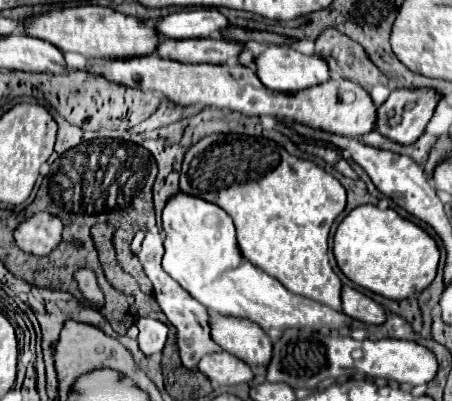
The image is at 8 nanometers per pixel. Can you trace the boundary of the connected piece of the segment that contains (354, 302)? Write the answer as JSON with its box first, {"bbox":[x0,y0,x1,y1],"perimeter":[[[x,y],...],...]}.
{"bbox":[342,285,384,323],"perimeter":[[[348,285],[342,287],[342,311],[352,319],[360,319],[362,323],[384,323],[382,307],[362,291],[356,291]]]}

